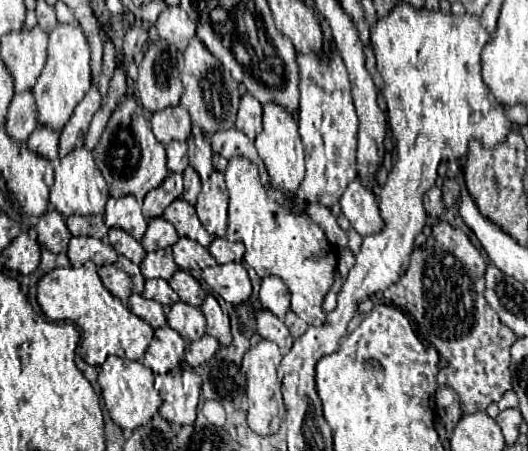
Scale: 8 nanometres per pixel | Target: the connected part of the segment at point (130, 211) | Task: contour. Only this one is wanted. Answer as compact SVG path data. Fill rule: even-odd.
M111 197L105 209L105 225L119 227L139 241L147 229L147 219L143 217L141 205L135 201L135 197Z

